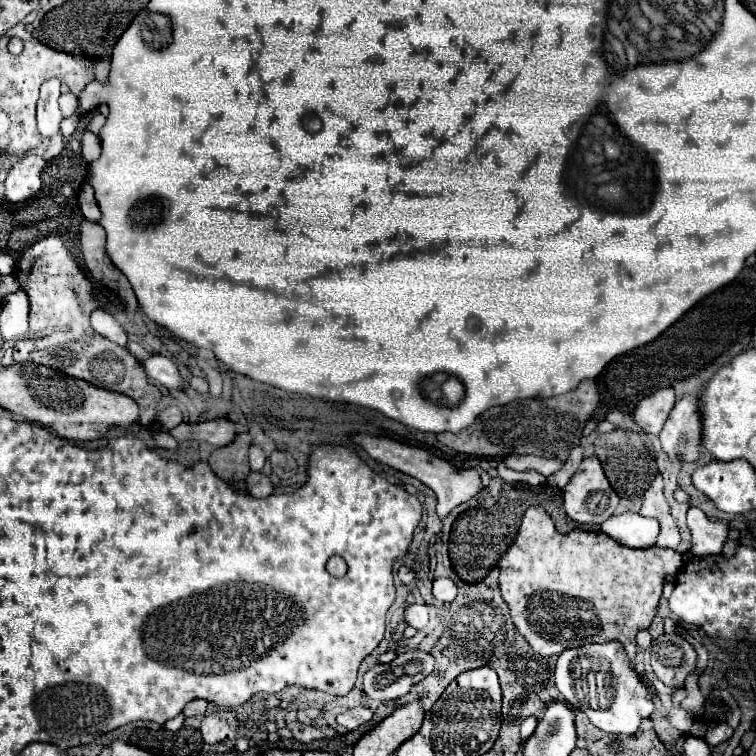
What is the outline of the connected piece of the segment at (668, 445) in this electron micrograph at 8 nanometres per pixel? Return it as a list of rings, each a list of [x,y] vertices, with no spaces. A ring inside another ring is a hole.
[[[683,396],[671,410],[663,432],[659,434],[661,446],[673,462],[695,462],[699,458],[701,424],[697,414],[697,396]]]

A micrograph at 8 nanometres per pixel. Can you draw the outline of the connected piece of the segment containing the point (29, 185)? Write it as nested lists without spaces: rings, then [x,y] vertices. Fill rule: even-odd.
[[[39,154],[21,156],[7,174],[5,196],[9,202],[25,202],[35,196],[41,188],[41,170],[45,160]]]

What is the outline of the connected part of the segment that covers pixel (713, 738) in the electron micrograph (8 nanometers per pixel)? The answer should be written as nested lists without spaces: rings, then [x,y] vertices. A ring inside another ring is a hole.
[[[717,723],[709,725],[709,730],[705,735],[708,744],[715,746],[718,743],[727,741],[734,733],[734,730],[726,723]]]

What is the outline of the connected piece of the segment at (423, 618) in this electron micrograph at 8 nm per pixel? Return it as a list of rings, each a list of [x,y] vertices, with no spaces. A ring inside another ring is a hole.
[[[411,604],[405,608],[405,620],[409,626],[421,630],[427,626],[429,616],[427,616],[427,606],[425,604]]]

